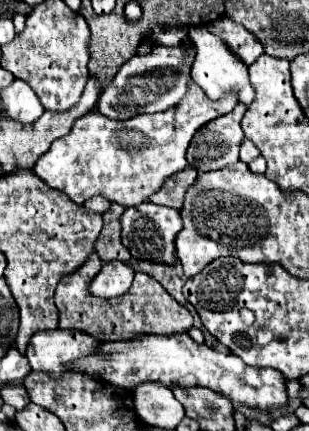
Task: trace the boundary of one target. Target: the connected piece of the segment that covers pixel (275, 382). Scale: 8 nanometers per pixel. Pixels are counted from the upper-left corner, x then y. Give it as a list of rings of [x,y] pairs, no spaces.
[[[188,333],[182,335],[142,335],[130,341],[118,343],[102,343],[98,345],[98,353],[78,359],[70,365],[76,373],[98,375],[104,381],[134,389],[144,381],[160,381],[166,387],[172,385],[206,385],[216,393],[222,393],[230,401],[242,401],[250,407],[260,407],[262,411],[272,411],[286,405],[286,381],[282,381],[282,373],[274,369],[258,369],[242,363],[236,355],[224,355],[220,351],[210,349],[208,345],[198,345],[190,339]]]

